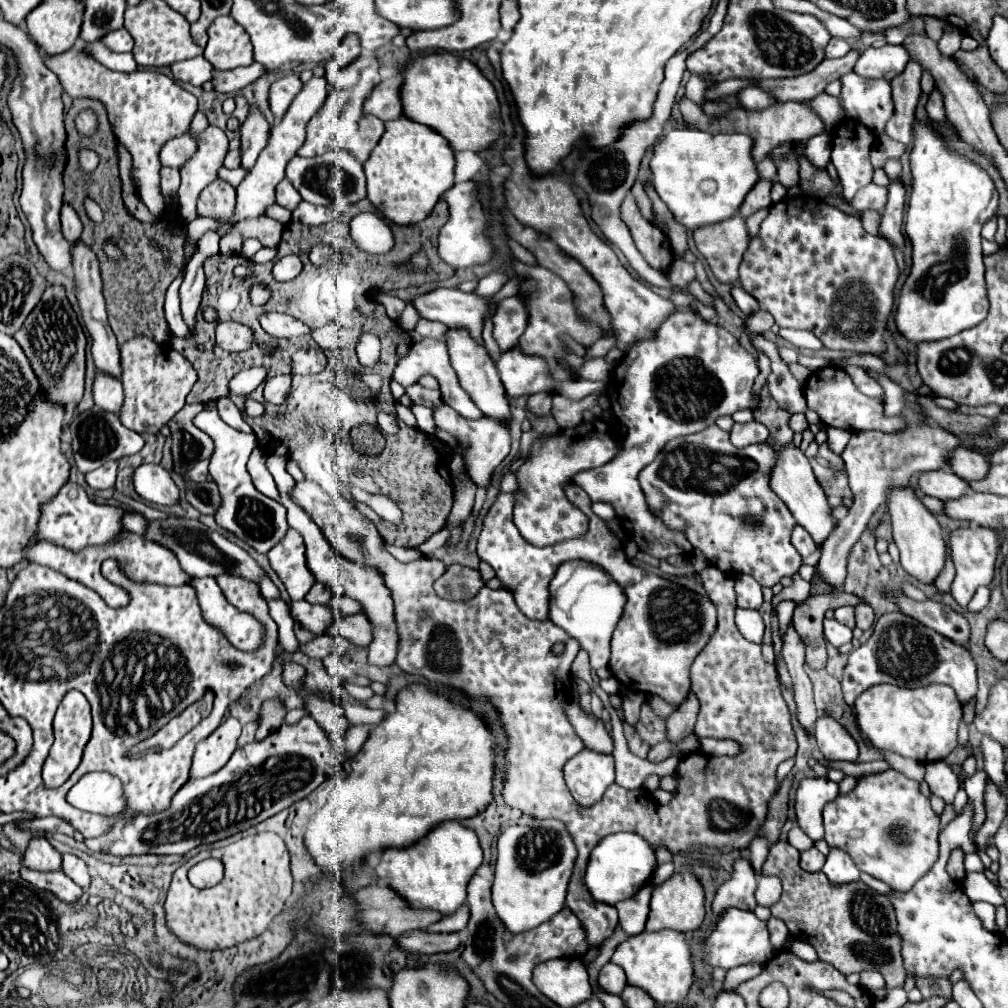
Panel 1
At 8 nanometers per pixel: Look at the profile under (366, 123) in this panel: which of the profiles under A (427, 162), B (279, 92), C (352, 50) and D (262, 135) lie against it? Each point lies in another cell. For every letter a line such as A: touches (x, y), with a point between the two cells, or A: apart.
A: touches (377, 144)
B: apart
C: apart
D: apart

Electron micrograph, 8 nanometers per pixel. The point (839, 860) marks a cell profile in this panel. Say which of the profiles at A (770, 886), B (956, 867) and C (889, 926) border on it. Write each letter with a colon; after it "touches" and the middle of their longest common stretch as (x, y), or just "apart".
A: apart
B: apart
C: touches (836, 883)

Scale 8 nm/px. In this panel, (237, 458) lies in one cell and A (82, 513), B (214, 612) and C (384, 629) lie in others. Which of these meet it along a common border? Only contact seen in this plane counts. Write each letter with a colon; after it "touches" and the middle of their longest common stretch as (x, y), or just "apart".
A: apart
B: apart
C: touches (286, 514)

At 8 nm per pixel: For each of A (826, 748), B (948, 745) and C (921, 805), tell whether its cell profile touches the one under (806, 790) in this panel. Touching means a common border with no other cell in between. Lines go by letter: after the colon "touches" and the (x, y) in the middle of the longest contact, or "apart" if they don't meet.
A: apart
B: apart
C: touches (822, 815)

